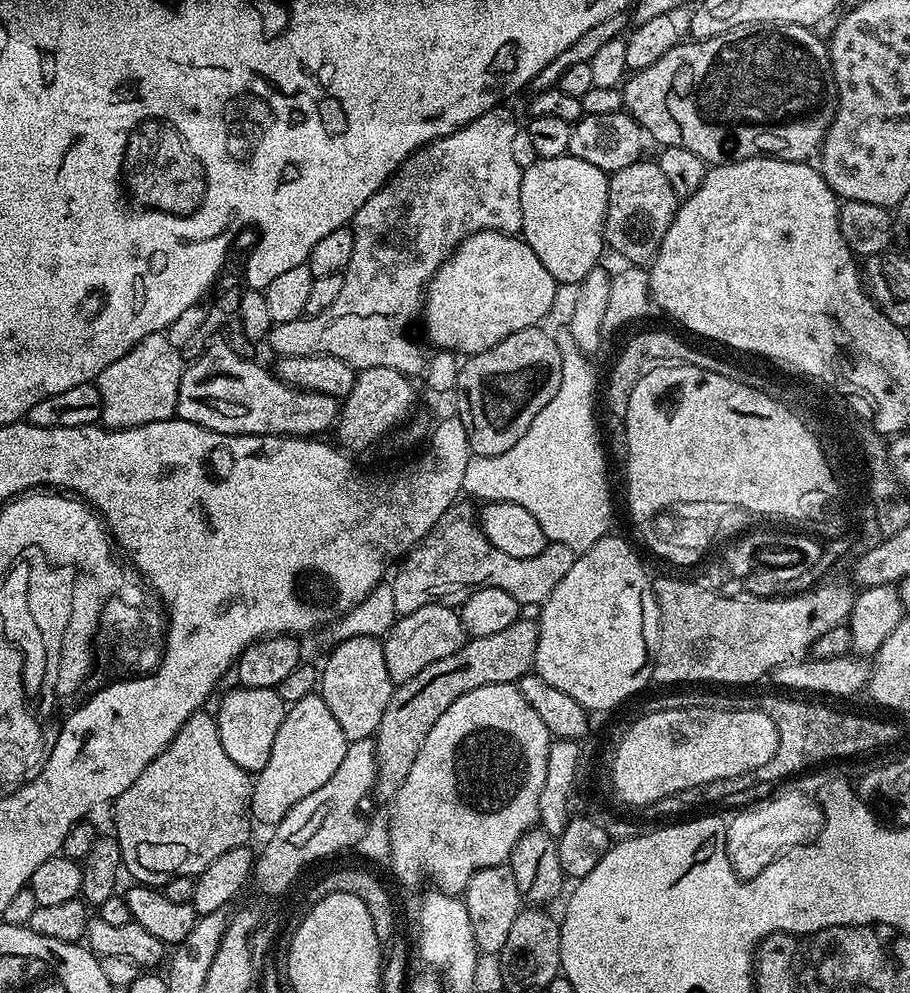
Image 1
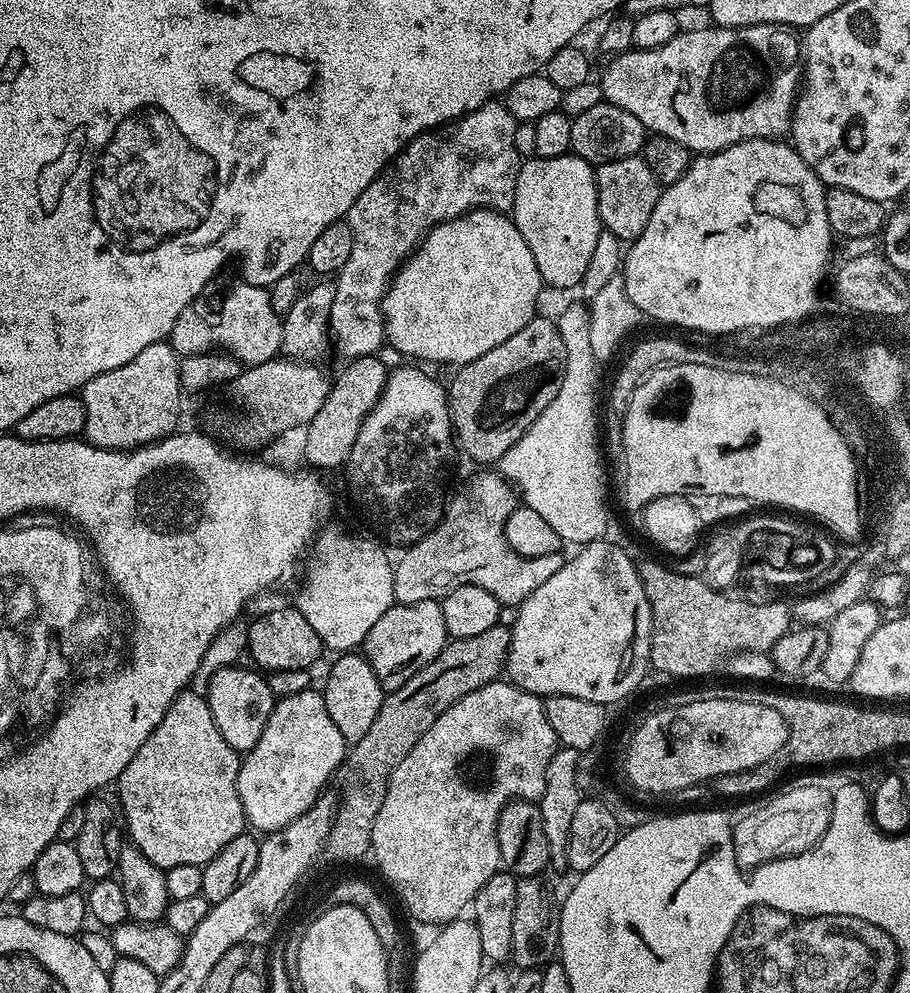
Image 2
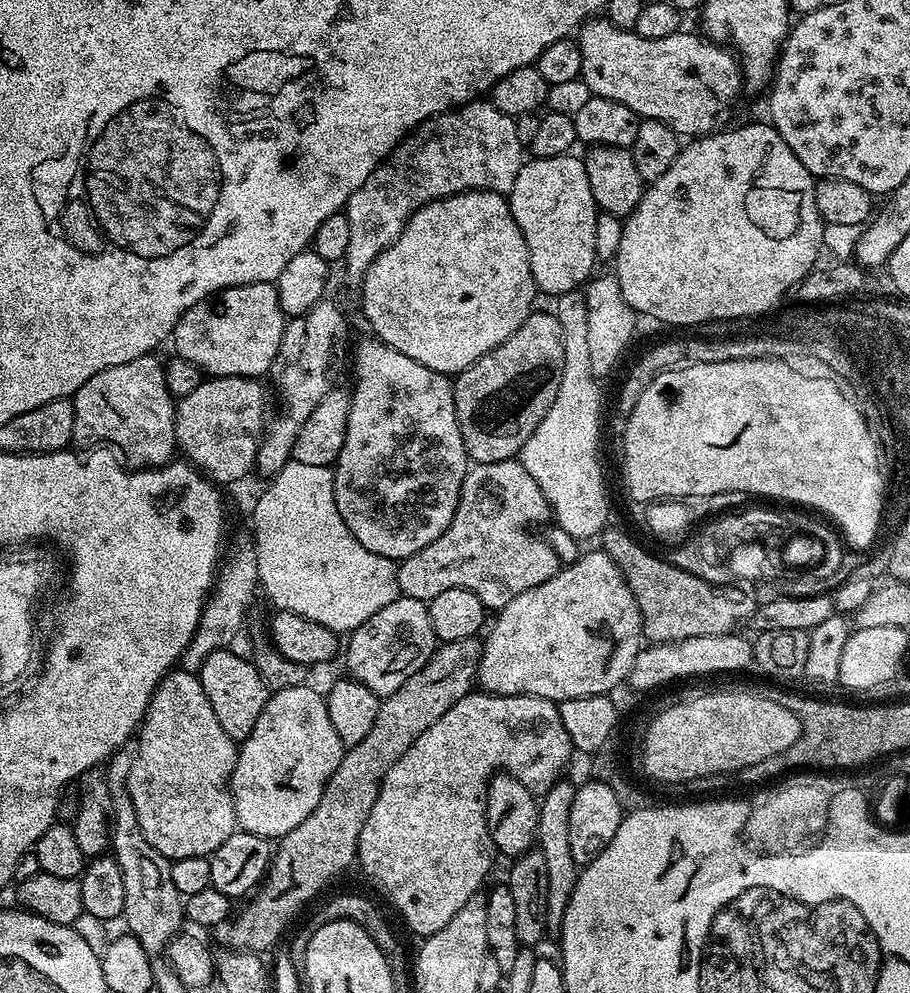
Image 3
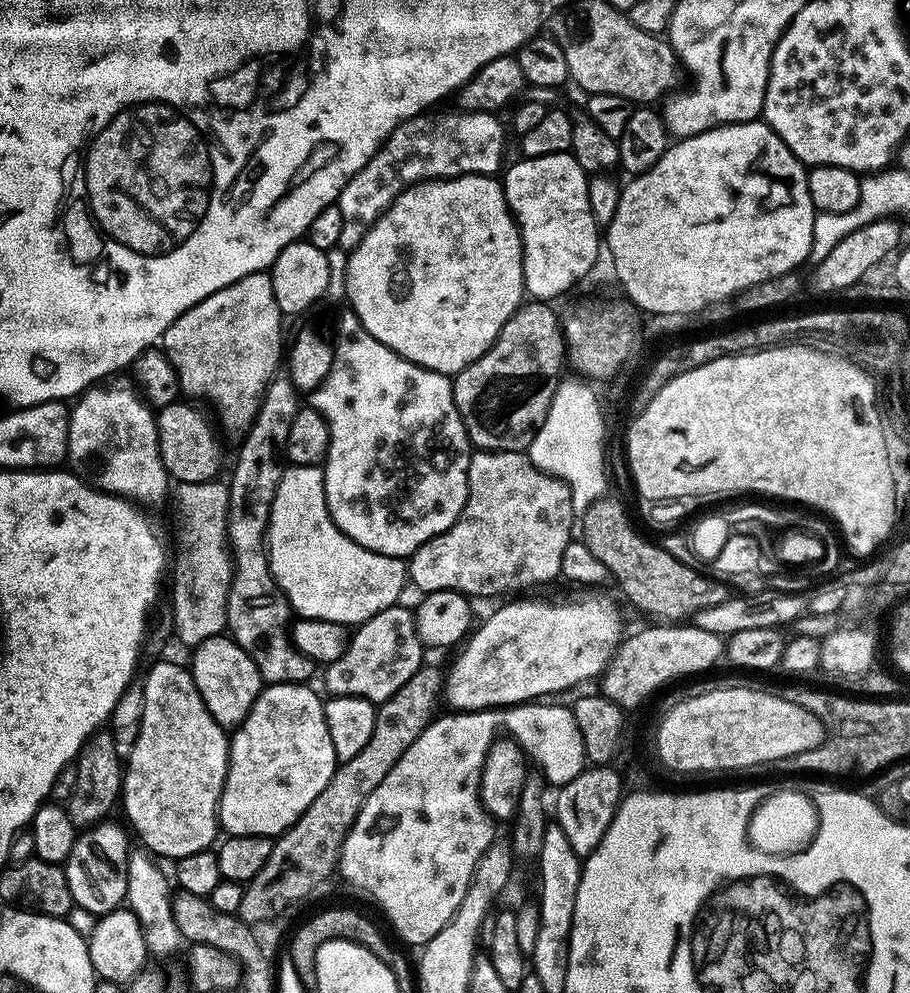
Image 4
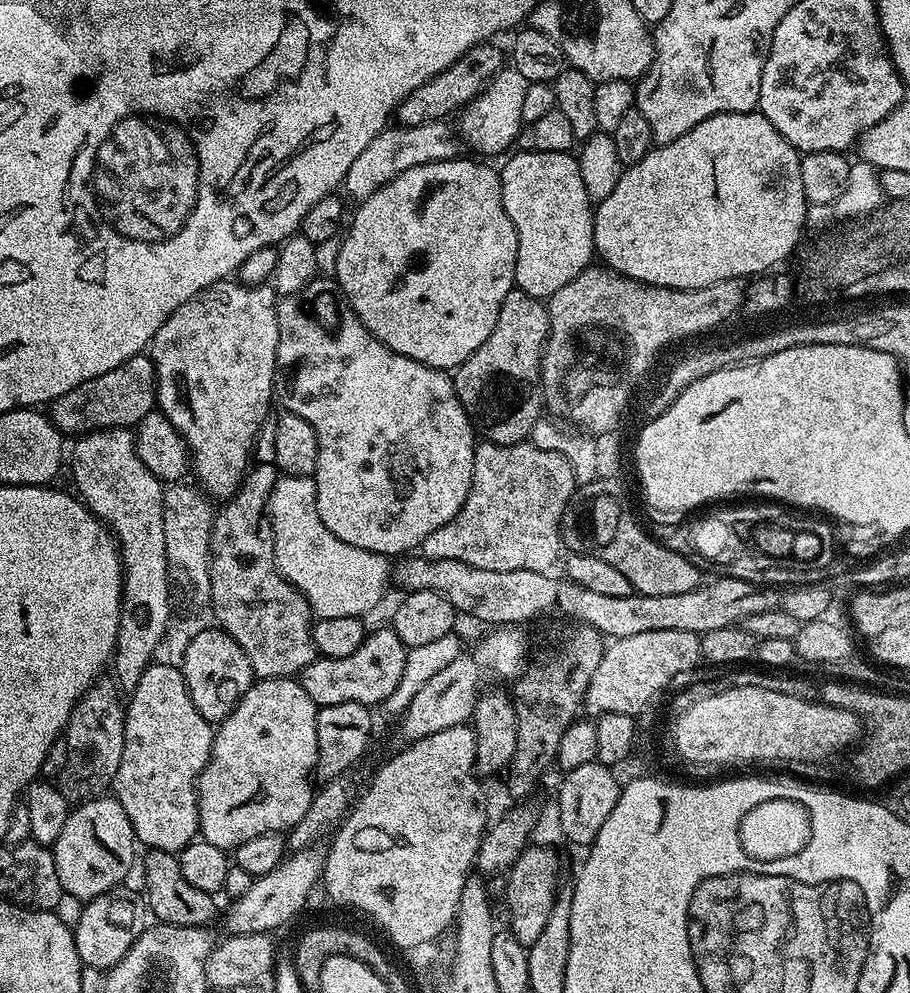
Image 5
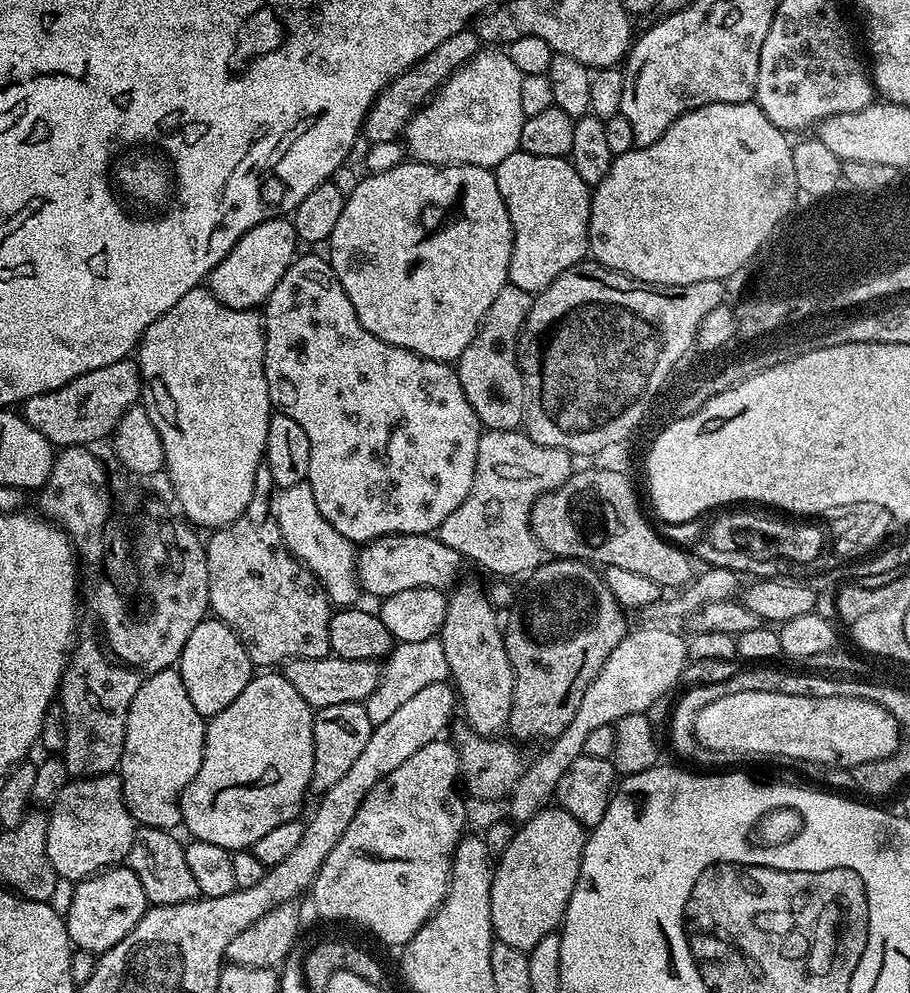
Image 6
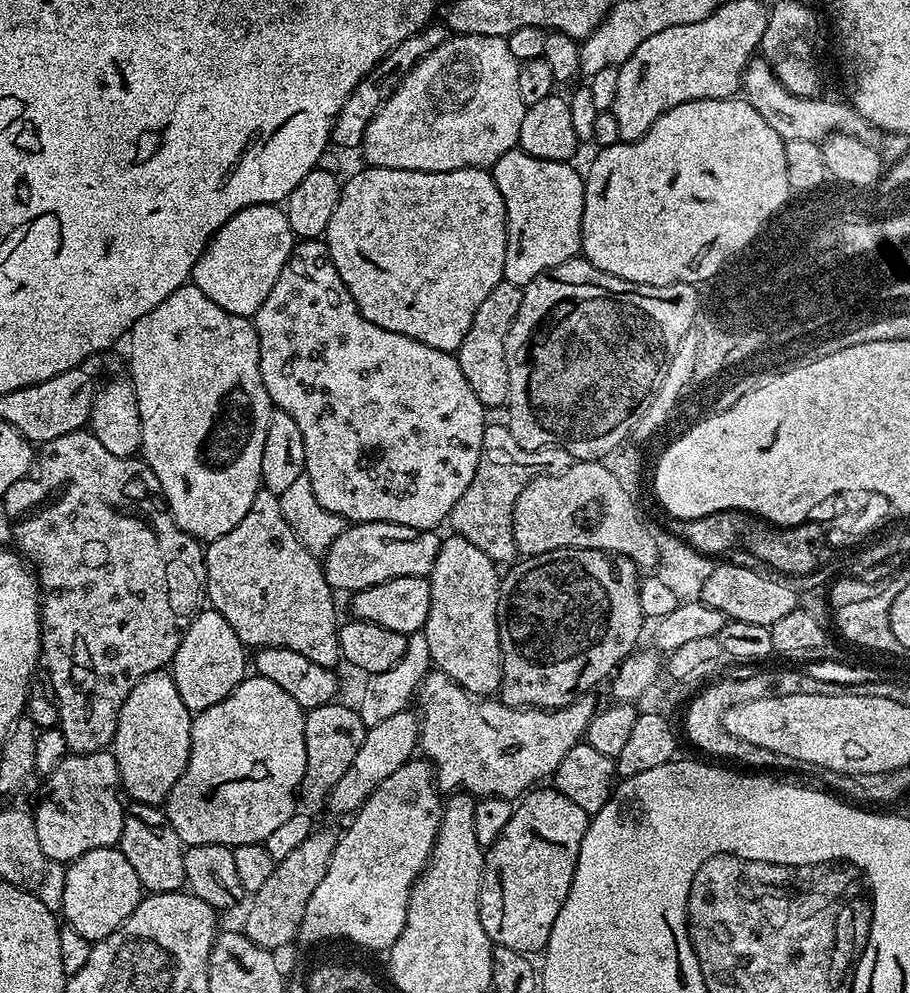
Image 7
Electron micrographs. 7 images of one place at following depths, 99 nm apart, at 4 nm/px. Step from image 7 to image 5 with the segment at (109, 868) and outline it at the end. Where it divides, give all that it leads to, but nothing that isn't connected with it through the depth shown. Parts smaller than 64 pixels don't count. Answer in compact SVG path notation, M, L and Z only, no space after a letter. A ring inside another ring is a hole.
M117 886L85 903L82 918L78 918L74 929L81 965L101 970L110 969L128 953L130 946L134 946L146 927L146 904L141 893L137 892L131 892L128 886Z

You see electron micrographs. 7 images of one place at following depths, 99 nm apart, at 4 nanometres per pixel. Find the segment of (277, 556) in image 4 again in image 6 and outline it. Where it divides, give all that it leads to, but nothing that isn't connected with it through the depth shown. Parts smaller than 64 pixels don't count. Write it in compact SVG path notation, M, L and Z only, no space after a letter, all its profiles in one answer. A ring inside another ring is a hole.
M307 480L298 486L276 488L272 497L272 519L278 526L292 557L306 565L318 578L326 590L328 599L336 606L352 606L357 603L356 595L361 595L360 581L356 578L357 549L352 541L342 538L314 502L314 490L310 490Z

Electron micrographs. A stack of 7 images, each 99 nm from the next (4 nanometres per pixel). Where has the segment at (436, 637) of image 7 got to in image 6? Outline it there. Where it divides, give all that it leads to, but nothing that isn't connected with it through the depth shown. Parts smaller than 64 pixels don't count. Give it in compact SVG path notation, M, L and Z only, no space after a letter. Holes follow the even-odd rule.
M457 583L447 597L446 618L440 627L439 639L462 716L464 712L467 727L478 735L499 737L507 729L510 706L514 702L514 670L504 649L501 617L496 617L497 609L489 593L476 584Z

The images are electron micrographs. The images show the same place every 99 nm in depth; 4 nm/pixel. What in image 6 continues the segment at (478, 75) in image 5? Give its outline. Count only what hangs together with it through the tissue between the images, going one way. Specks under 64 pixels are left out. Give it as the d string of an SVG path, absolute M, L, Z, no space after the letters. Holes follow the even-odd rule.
M475 31L459 32L446 38L446 42L442 42L442 46L438 46L438 50L426 54L426 58L422 58L417 64L410 66L399 78L391 80L378 94L378 98L372 103L366 114L362 129L363 139L365 141L368 139L369 145L390 142L391 140L399 141L413 114L419 108L424 107L435 96L440 85L445 84L448 77L481 51L481 48L482 41Z

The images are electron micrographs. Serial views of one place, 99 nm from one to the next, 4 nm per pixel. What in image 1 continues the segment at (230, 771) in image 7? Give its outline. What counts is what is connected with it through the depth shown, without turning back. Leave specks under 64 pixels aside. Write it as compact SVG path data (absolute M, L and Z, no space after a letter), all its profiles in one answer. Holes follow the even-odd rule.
M313 694L291 704L282 718L282 726L278 726L278 734L274 737L274 746L270 746L270 758L266 758L266 766L255 773L250 801L251 815L259 823L261 820L267 826L275 826L296 802L302 802L308 794L313 794L329 782L346 756L349 743L320 695Z

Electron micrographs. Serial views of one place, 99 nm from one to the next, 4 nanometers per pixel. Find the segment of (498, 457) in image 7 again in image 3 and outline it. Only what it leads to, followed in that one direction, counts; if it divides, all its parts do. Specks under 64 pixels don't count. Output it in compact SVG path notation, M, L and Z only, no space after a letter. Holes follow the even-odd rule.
M519 459L473 463L462 482L450 526L430 546L422 546L418 554L399 561L399 595L427 602L442 590L465 588L478 594L485 609L505 608L518 594L542 586L562 567L547 539L528 532L549 516L548 500Z

